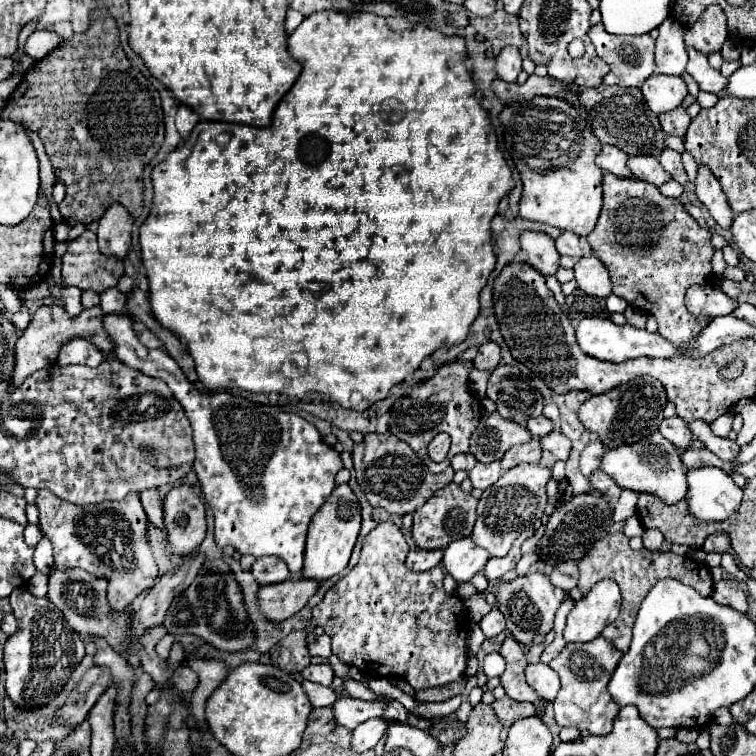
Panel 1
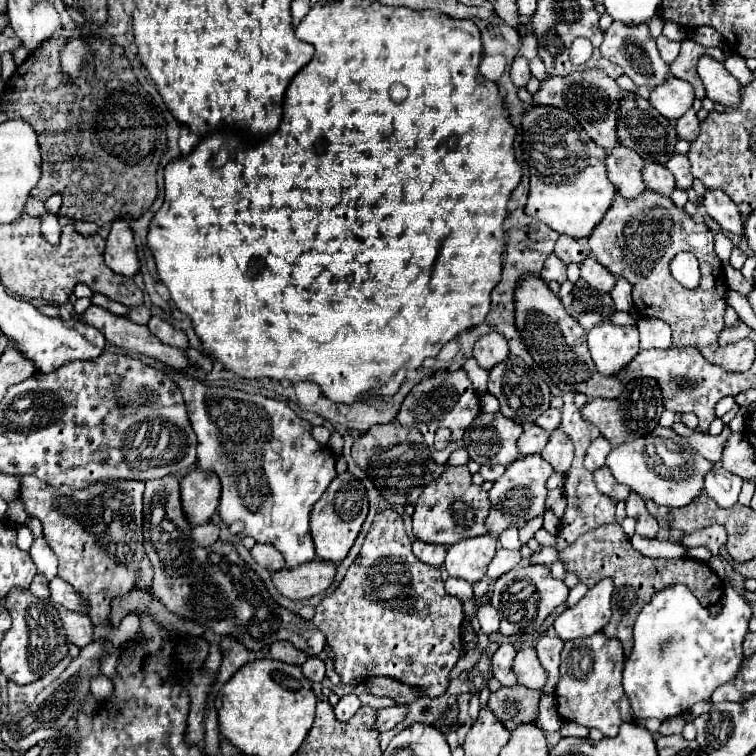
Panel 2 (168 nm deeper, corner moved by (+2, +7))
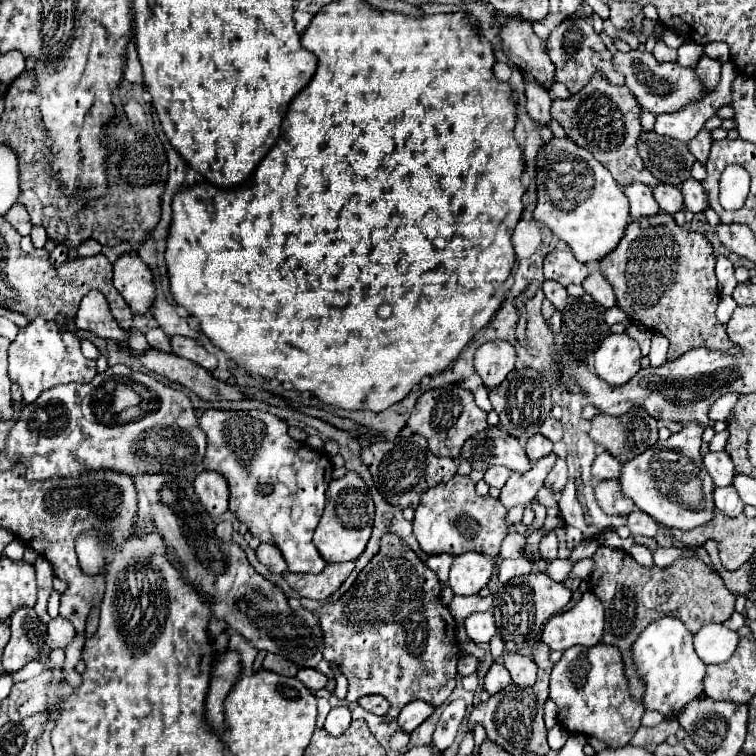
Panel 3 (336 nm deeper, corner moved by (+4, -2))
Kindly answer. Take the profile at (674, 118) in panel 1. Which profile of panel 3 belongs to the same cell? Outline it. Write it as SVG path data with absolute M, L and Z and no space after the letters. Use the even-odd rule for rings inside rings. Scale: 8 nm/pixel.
M699 131L689 143L687 143L687 147L689 147L689 151L693 153L693 157L697 159L697 161L701 161L701 163L705 163L707 161L707 157L709 157L709 145L711 145L711 135L709 135L709 131Z

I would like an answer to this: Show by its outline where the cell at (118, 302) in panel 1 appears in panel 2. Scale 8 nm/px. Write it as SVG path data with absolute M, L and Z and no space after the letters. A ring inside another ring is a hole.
M139 306L139 308L133 308L131 310L131 316L129 316L133 322L137 322L137 324L147 324L149 320L151 320L151 312L149 312L149 308L147 306Z

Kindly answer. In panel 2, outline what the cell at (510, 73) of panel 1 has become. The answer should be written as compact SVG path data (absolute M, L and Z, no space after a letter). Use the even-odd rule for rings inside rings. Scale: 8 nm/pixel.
M517 56L517 58L513 60L513 64L511 64L511 78L513 78L513 84L515 84L517 88L527 86L527 82L529 82L529 78L531 78L531 70L529 70L527 58Z

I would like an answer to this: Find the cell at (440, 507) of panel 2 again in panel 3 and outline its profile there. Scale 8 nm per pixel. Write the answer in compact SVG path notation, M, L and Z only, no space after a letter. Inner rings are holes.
M455 475L451 481L439 483L421 495L421 503L415 509L413 535L427 555L449 553L455 557L467 551L497 555L507 535L505 513L507 509L499 503L499 499L489 495L479 497L475 493L475 483L469 477Z

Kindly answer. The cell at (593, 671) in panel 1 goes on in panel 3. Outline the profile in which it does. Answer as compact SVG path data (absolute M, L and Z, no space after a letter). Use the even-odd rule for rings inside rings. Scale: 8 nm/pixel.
M597 643L595 647L573 645L563 651L561 661L551 673L549 697L557 705L559 725L569 733L599 739L613 749L619 749L633 739L645 713L641 701L635 701L629 695L619 649L605 643Z

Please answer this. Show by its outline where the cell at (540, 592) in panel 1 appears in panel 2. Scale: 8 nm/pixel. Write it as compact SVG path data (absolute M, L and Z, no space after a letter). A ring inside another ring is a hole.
M515 566L497 582L493 584L491 590L491 604L497 608L501 616L501 634L511 636L511 634L531 634L541 628L545 618L561 606L569 596L569 588L563 584L563 580L557 580L549 566Z

